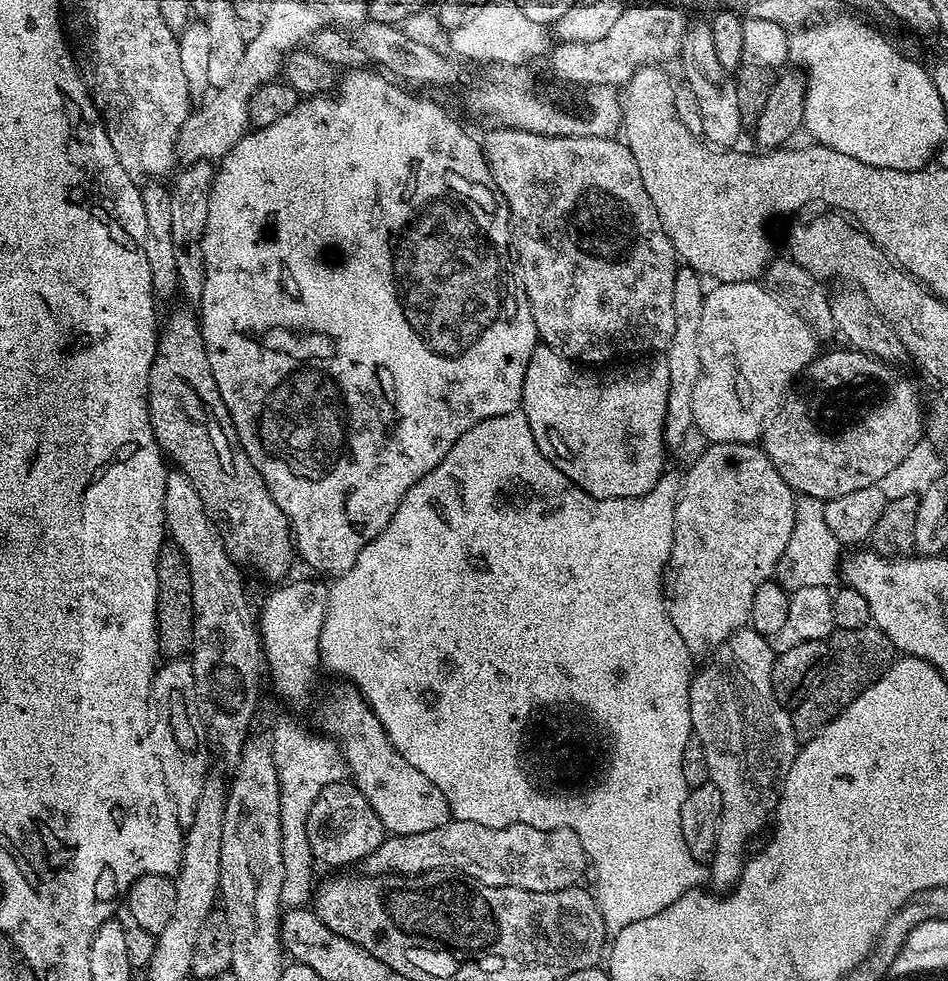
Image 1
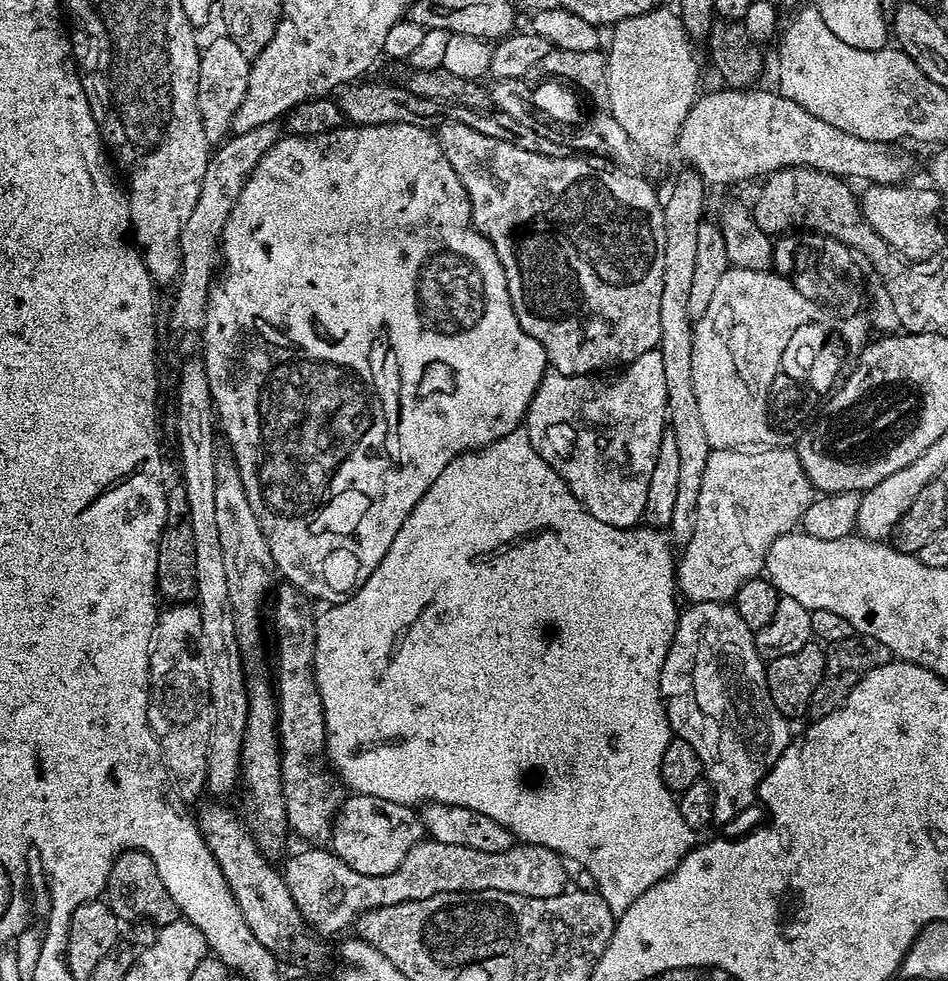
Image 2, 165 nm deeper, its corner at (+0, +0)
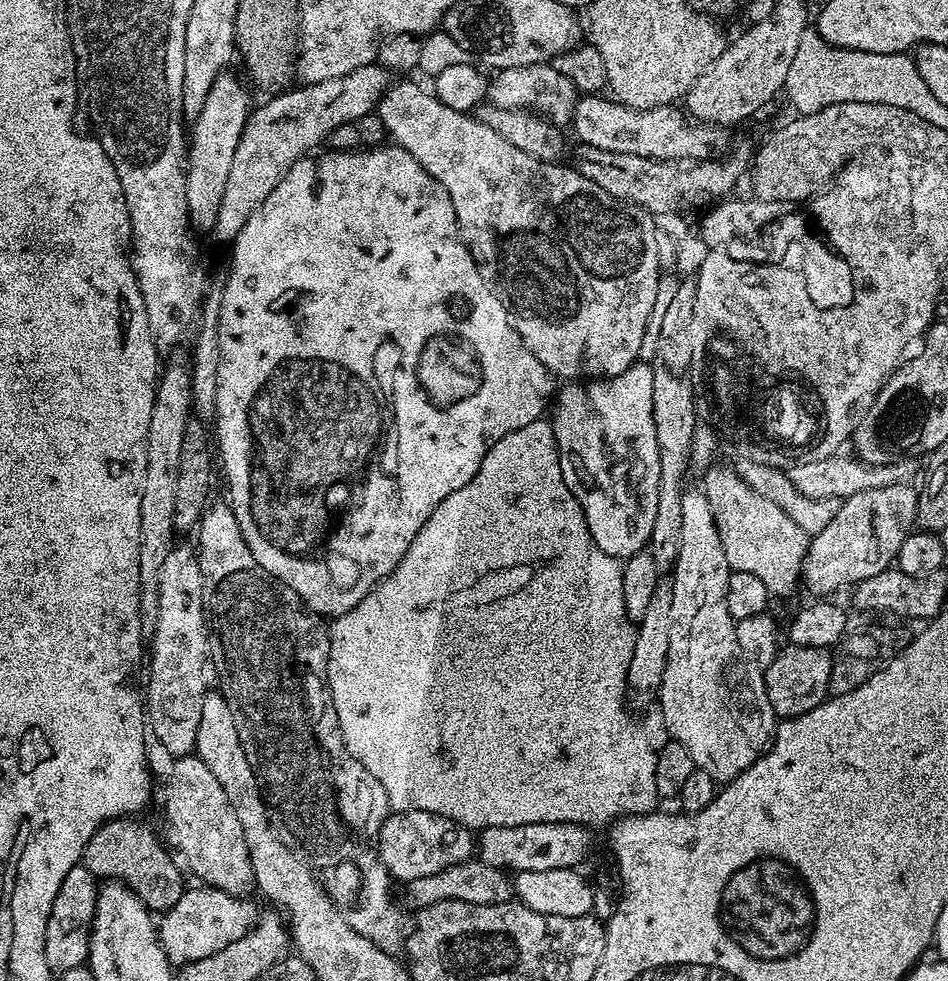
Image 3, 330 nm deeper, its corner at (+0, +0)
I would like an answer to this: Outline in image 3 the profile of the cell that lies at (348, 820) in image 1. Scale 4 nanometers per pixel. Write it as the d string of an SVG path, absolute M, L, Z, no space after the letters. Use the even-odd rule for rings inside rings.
M422 810L392 812L384 819L378 837L378 859L383 862L393 881L407 882L414 878L426 878L446 866L460 864L474 852L474 836L461 824L450 818L430 814Z

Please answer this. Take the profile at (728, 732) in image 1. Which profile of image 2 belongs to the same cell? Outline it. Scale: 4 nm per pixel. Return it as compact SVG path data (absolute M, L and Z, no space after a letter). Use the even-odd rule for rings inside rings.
M728 602L689 603L687 607L688 609L685 612L683 609L679 613L676 622L676 633L672 639L670 650L666 654L666 662L662 666L660 694L664 698L664 709L668 715L669 726L679 739L690 742L690 746L694 746L694 754L698 754L698 758L700 759L703 779L712 785L713 817L717 821L732 820L735 816L742 815L752 803L754 805L757 803L762 778L766 778L766 774L775 766L778 758L782 758L782 754L786 750L786 746L789 740L792 739L794 732L793 729L788 729L788 724L790 724L789 717L783 716L778 710L778 706L774 706L774 698L770 698L770 690L766 686L766 661L756 649L753 629L748 628L746 622L742 622L742 618L738 618L736 607Z

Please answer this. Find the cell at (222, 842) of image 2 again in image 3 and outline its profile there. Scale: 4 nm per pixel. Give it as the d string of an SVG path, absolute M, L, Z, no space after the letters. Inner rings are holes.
M189 754L186 756L181 756L179 758L173 759L172 763L172 773L168 776L168 785L164 788L164 816L168 819L168 836L172 839L171 847L175 849L178 853L180 851L179 859L183 861L186 865L188 863L187 871L197 876L197 881L203 882L209 888L220 889L223 892L230 893L231 896L245 897L249 895L248 892L255 889L255 881L252 879L252 863L250 862L250 854L246 850L246 838L242 838L242 825L238 823L238 814L234 814L234 806L230 806L230 798L226 798L226 790L222 790L222 786L218 783L218 778L214 778L212 771L206 767L206 762L202 762L200 757L195 754Z

